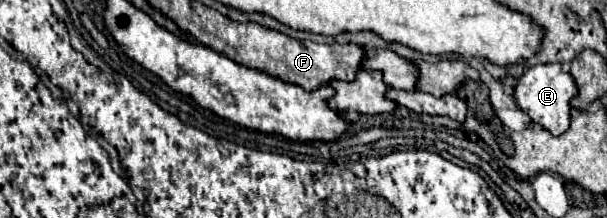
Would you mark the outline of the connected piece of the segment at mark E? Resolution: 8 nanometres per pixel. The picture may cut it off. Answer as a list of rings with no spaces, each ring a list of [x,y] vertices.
[[[559,62],[555,64],[537,64],[523,72],[523,76],[515,84],[515,100],[521,110],[525,110],[533,122],[541,124],[551,134],[559,136],[569,128],[569,100],[577,94],[575,80],[569,72],[563,70]]]

